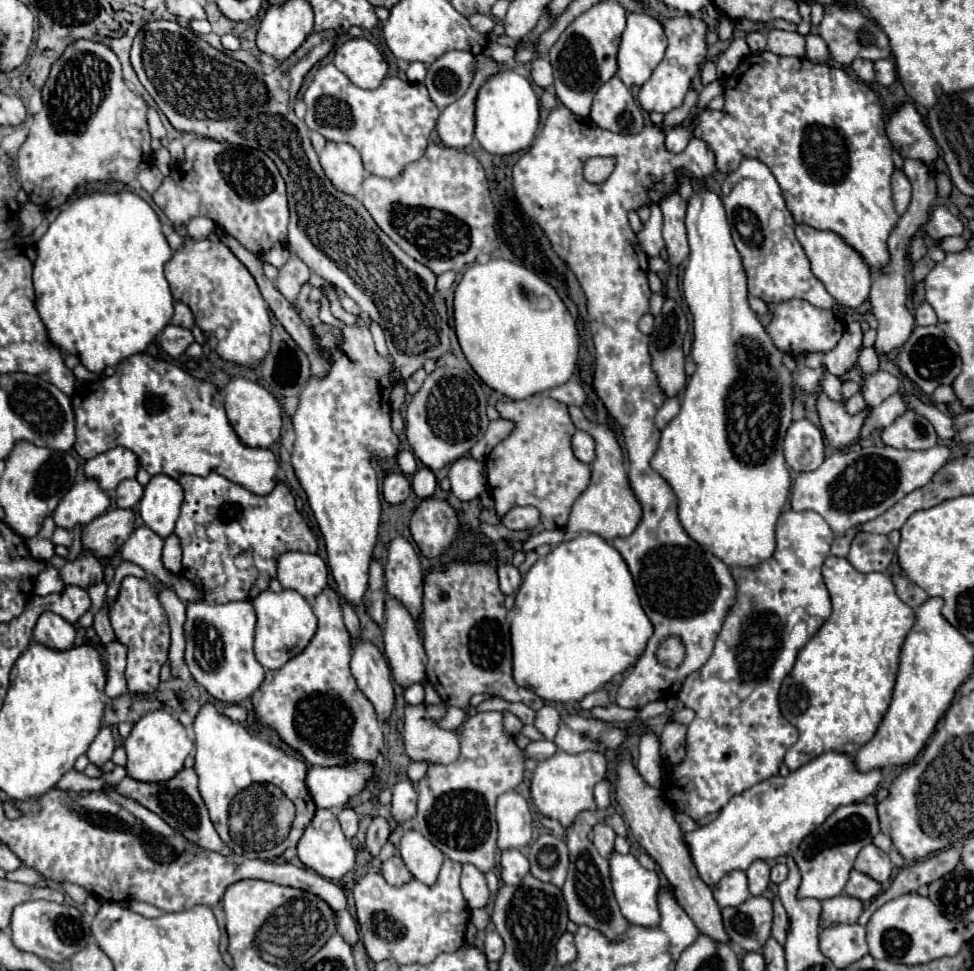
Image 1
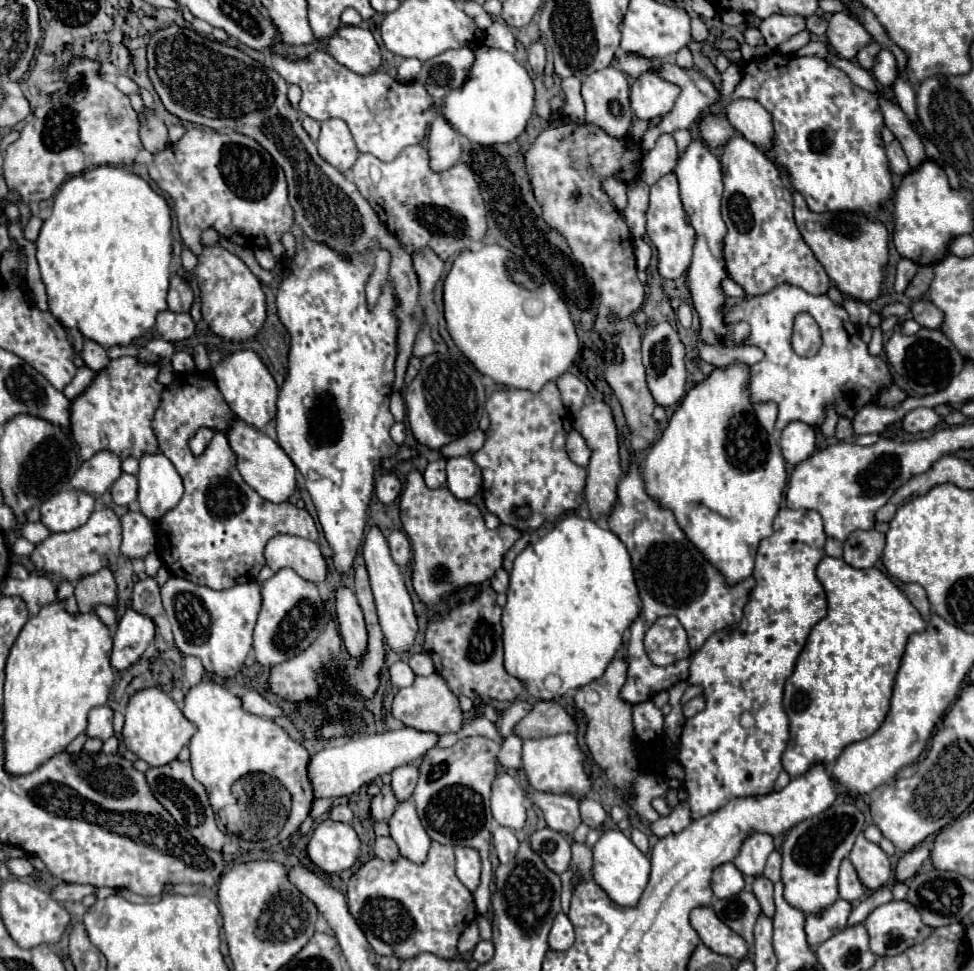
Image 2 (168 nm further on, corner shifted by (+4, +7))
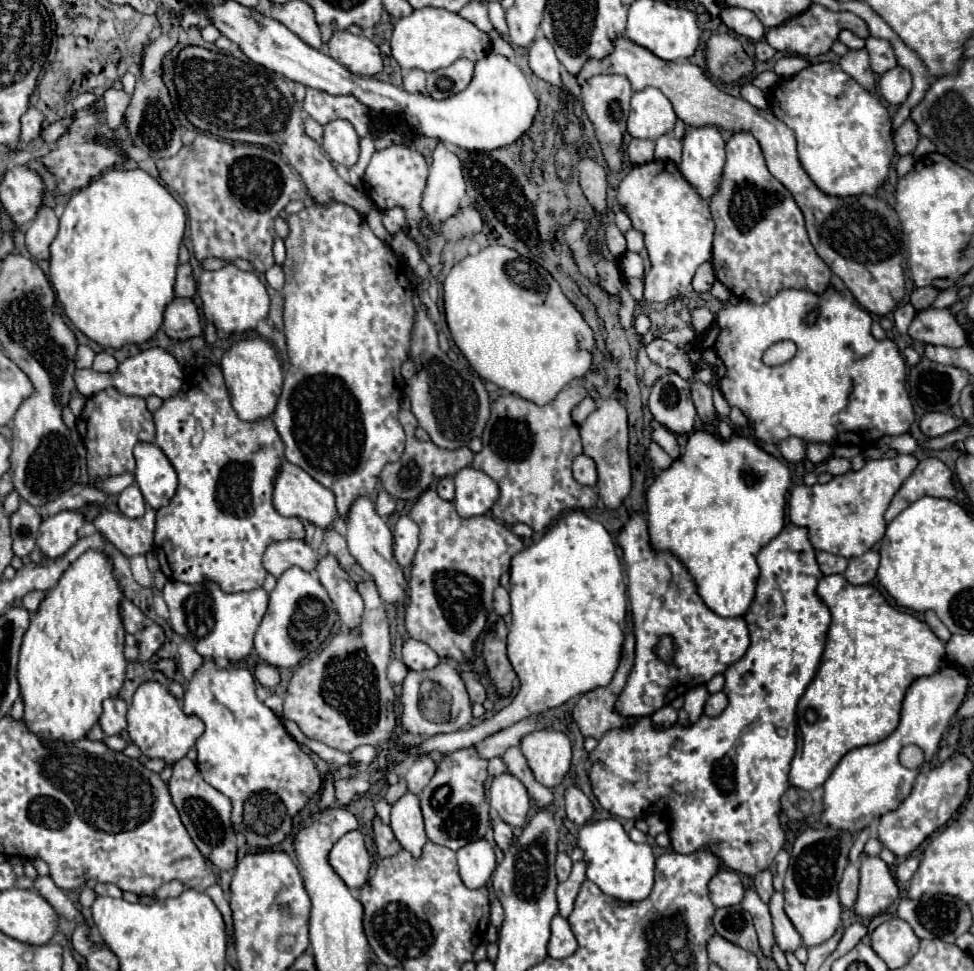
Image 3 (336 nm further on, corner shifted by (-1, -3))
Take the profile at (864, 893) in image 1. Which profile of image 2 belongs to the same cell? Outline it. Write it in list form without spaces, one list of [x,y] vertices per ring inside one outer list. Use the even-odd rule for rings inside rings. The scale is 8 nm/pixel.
[[[846,858],[842,864],[840,864],[840,876],[838,876],[838,896],[842,900],[848,900],[848,902],[854,902],[858,898],[862,898],[866,894],[862,882],[858,880],[858,874],[852,866],[852,862]]]

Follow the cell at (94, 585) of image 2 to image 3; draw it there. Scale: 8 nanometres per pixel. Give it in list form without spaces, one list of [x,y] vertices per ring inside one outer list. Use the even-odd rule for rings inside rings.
[[[131,600],[121,602],[119,616],[121,616],[121,622],[129,634],[137,634],[145,622],[145,614]]]

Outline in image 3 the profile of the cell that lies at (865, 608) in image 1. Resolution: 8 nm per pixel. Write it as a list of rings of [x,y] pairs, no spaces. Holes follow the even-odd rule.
[[[831,574],[819,580],[817,594],[831,610],[831,626],[819,670],[797,704],[797,726],[803,736],[803,752],[791,762],[789,784],[801,790],[823,786],[849,750],[877,744],[887,738],[899,724],[899,710],[909,684],[919,676],[935,674],[945,662],[945,644],[931,632],[931,628],[913,614],[891,606],[875,586],[853,586],[843,574]]]

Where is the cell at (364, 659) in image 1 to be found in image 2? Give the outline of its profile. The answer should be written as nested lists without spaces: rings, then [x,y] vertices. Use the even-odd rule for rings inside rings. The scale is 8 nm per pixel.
[[[346,586],[336,588],[336,618],[340,624],[340,636],[344,646],[348,648],[350,656],[360,658],[366,652],[366,624],[362,618],[362,610],[360,604],[354,596],[354,592]]]

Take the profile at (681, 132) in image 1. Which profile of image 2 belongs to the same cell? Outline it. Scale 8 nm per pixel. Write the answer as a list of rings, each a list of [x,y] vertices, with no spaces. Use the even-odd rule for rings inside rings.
[[[660,134],[656,146],[644,156],[640,178],[646,184],[654,184],[660,176],[672,172],[676,162],[678,162],[678,150],[672,134]]]

